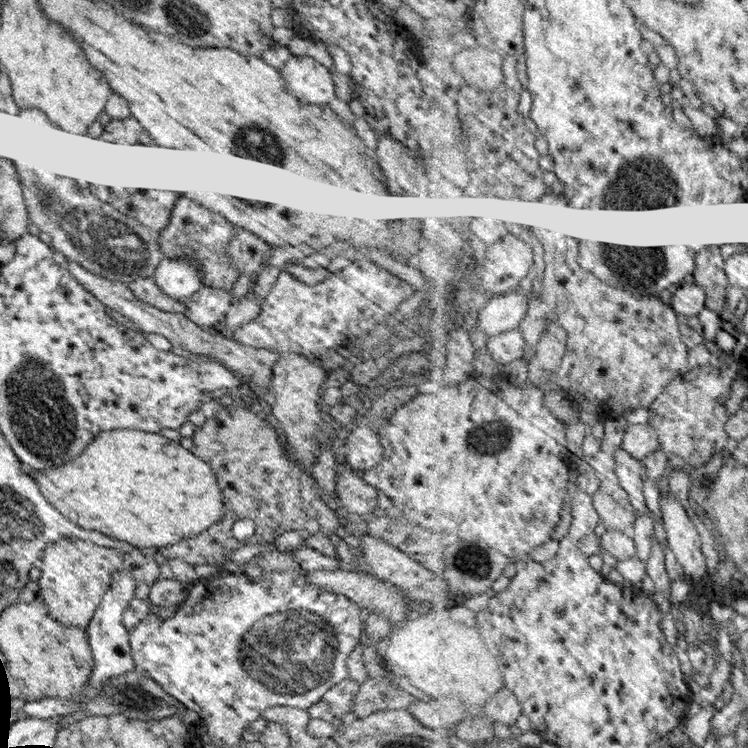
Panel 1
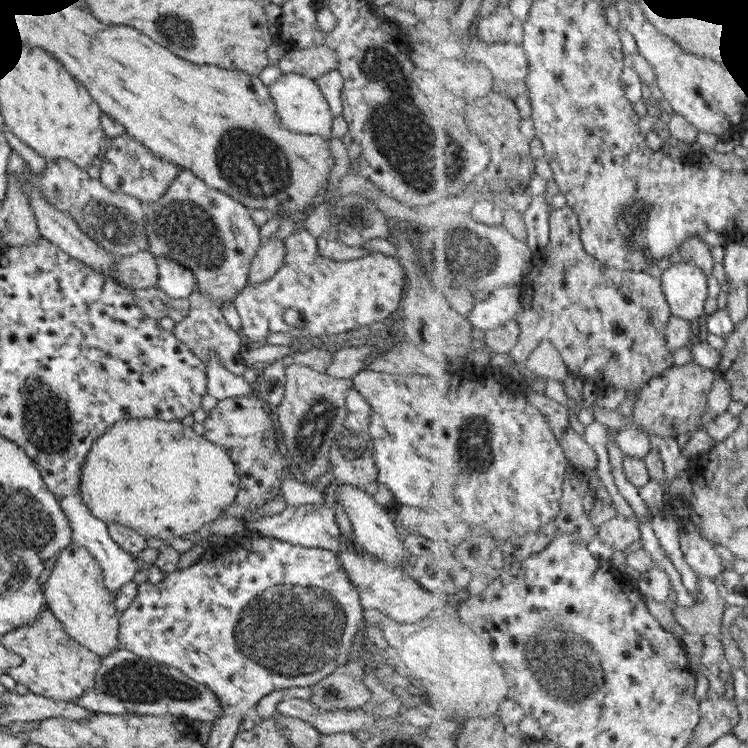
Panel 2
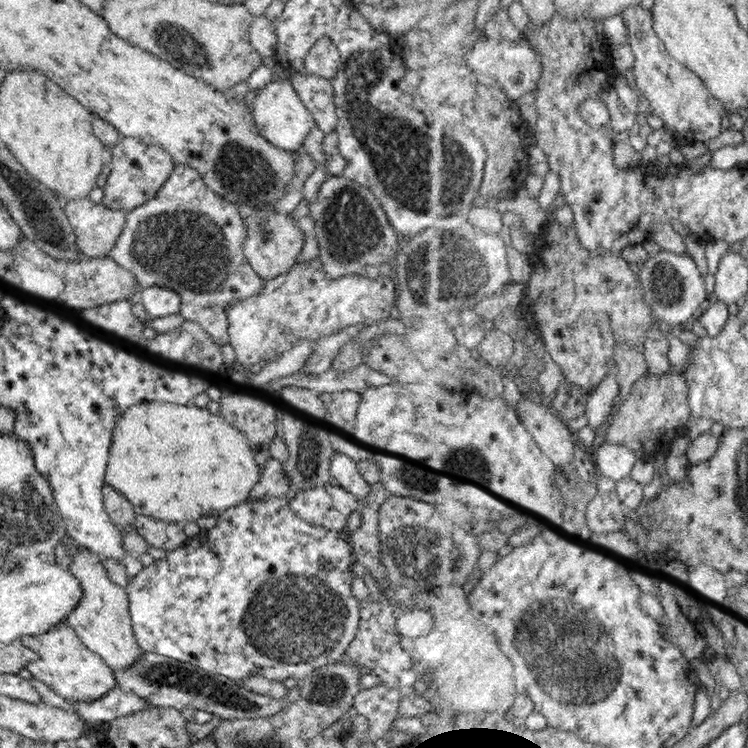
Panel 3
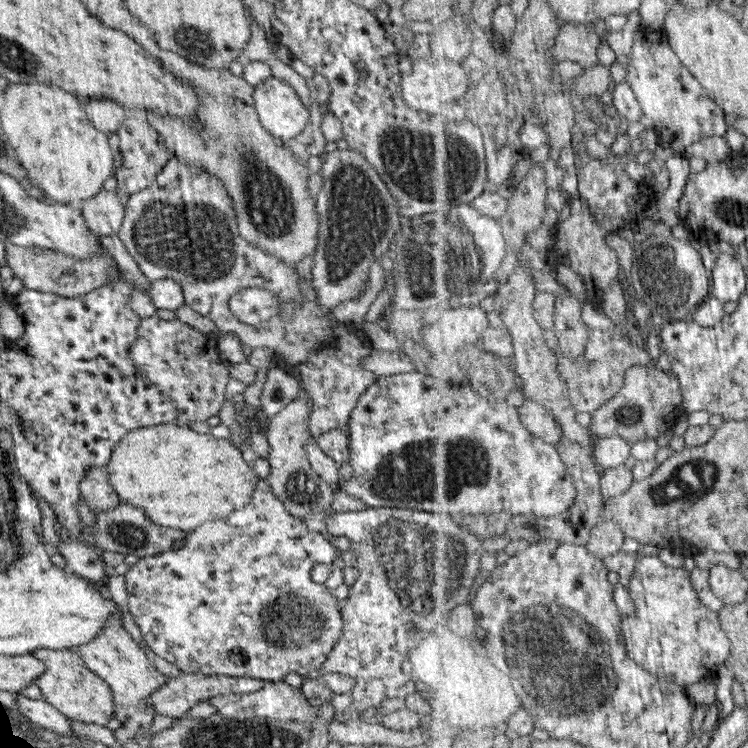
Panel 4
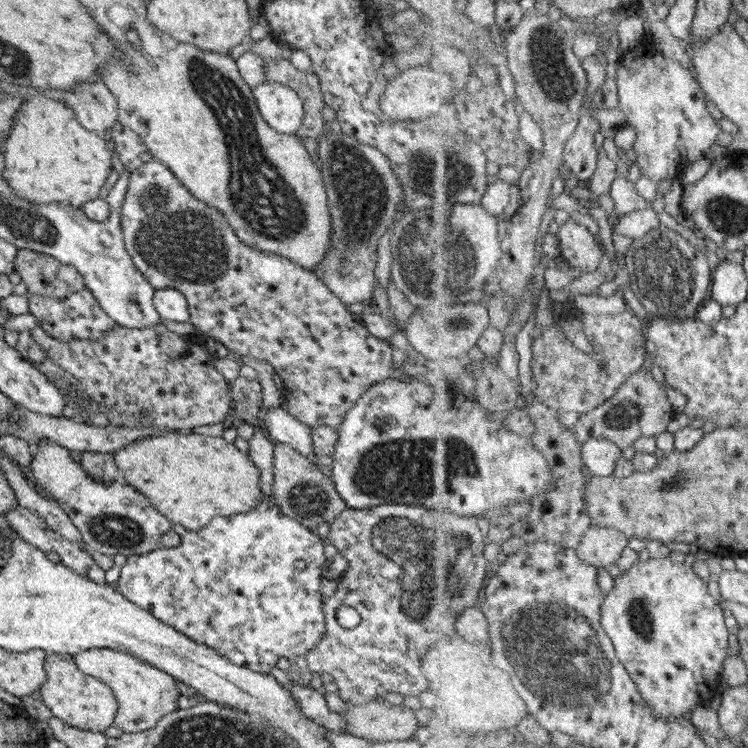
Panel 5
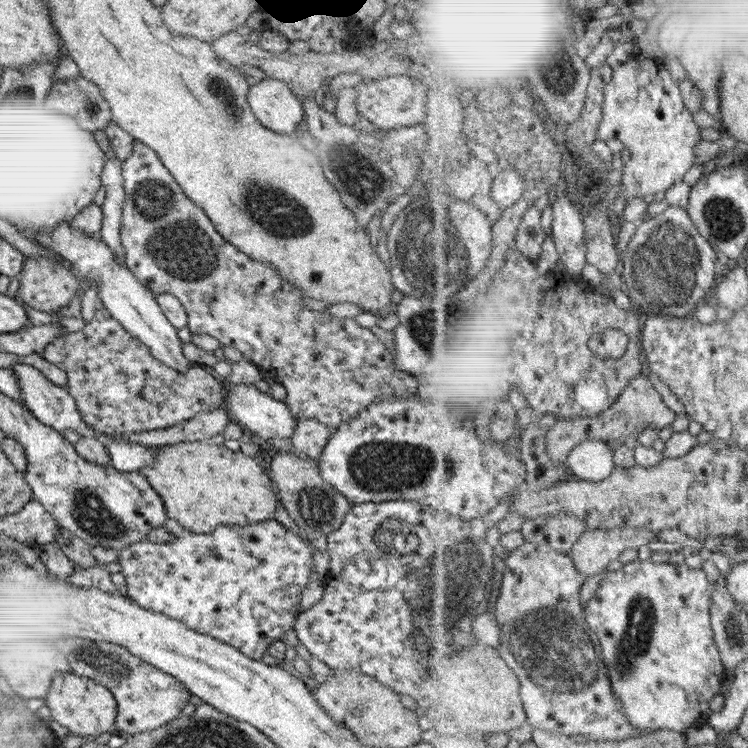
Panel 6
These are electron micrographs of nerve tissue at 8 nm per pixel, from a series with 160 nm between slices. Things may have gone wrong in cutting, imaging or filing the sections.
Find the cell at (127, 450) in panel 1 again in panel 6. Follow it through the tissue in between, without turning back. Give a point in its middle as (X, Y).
(201, 484)

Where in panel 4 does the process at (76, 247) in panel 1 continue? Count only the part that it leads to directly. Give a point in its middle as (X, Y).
(103, 213)

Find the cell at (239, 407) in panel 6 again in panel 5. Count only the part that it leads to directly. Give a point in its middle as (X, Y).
(282, 428)

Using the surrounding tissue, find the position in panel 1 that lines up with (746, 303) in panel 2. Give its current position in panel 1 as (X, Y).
(745, 315)

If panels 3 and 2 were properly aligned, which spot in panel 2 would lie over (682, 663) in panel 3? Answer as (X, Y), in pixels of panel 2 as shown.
(679, 670)

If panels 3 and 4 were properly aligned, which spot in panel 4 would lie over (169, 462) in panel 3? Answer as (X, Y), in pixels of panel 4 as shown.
(162, 478)

